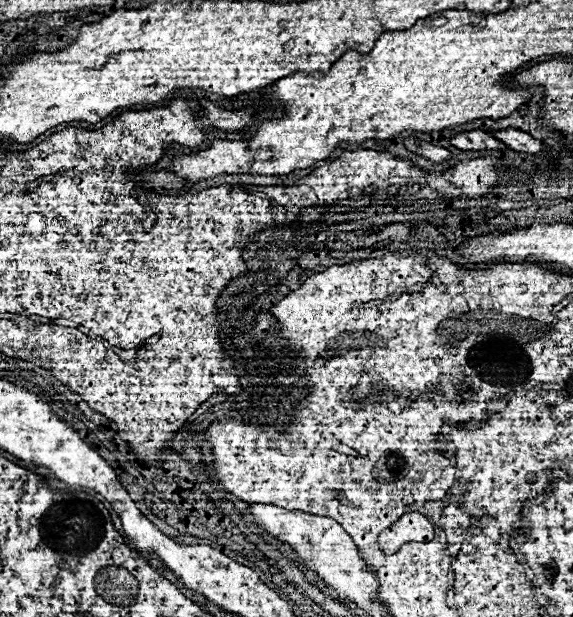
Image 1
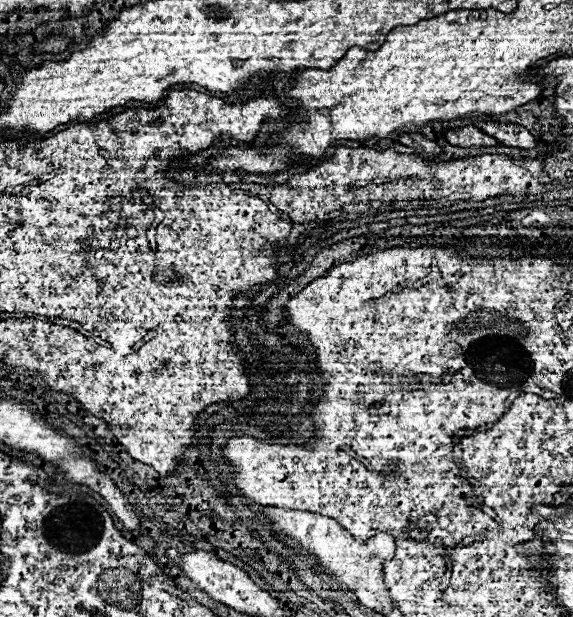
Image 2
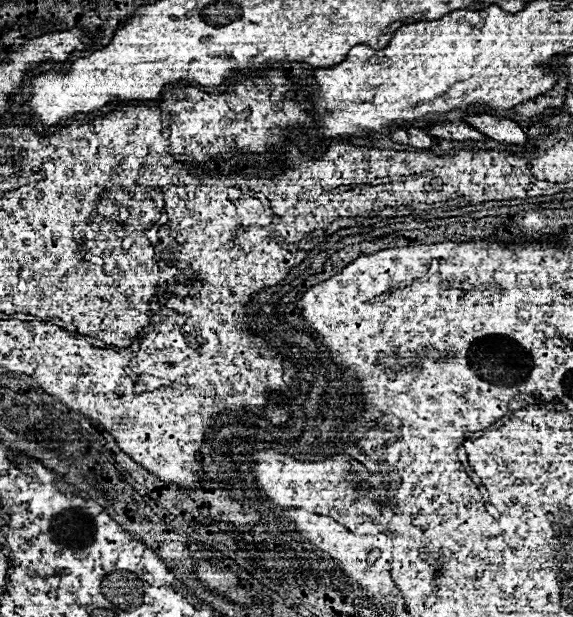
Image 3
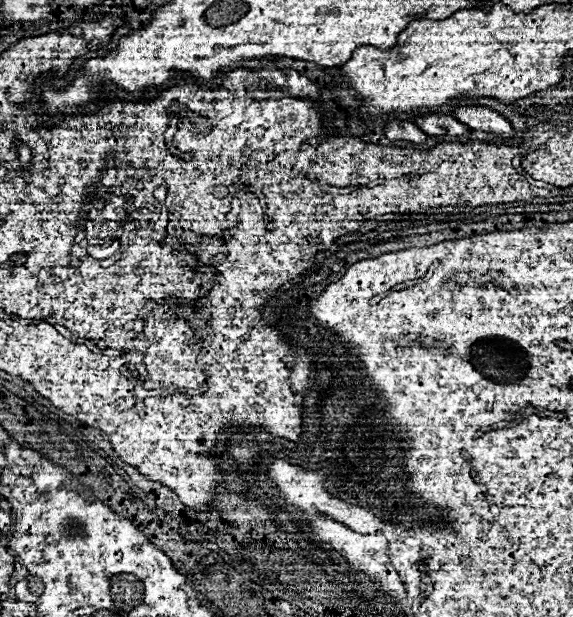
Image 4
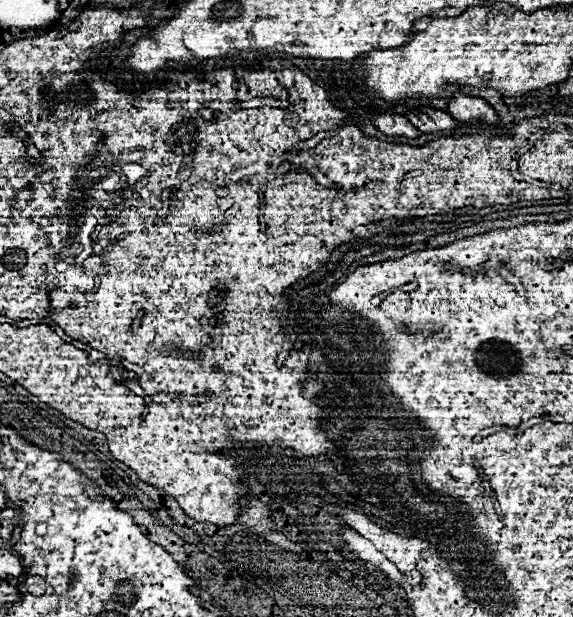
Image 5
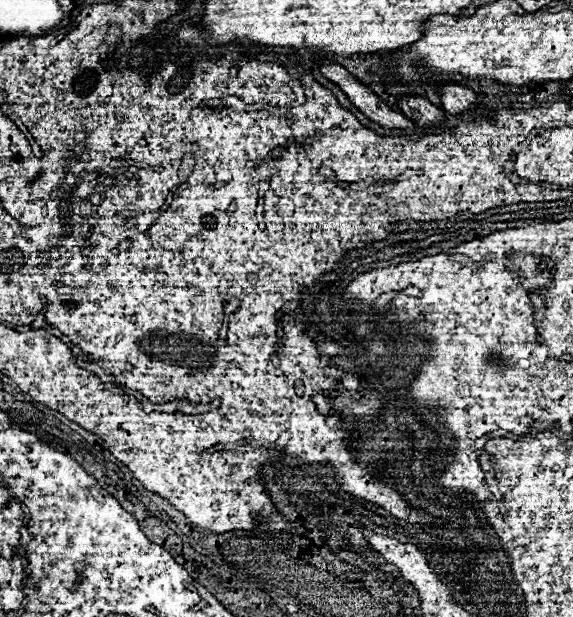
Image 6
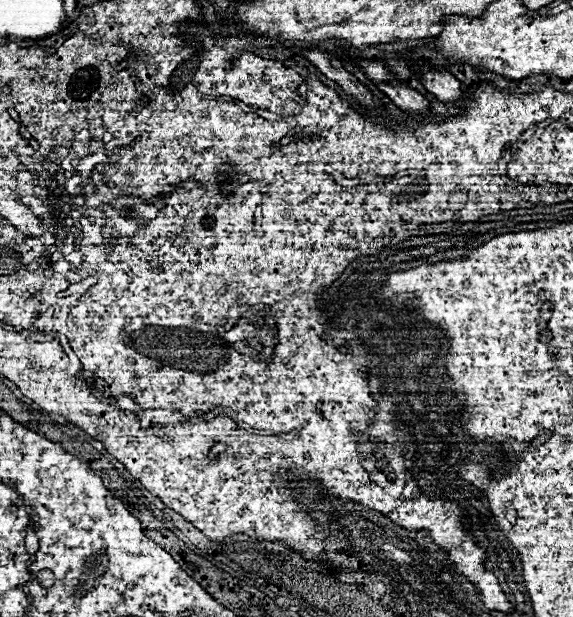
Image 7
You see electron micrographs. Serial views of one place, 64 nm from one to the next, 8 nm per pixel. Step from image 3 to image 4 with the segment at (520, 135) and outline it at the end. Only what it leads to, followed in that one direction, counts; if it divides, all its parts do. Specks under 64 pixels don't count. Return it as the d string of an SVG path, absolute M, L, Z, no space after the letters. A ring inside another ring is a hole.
M460 104L454 106L454 118L474 130L482 132L492 132L502 138L512 138L514 130L506 118L502 118L498 112L486 108L486 106L476 106L476 104Z

